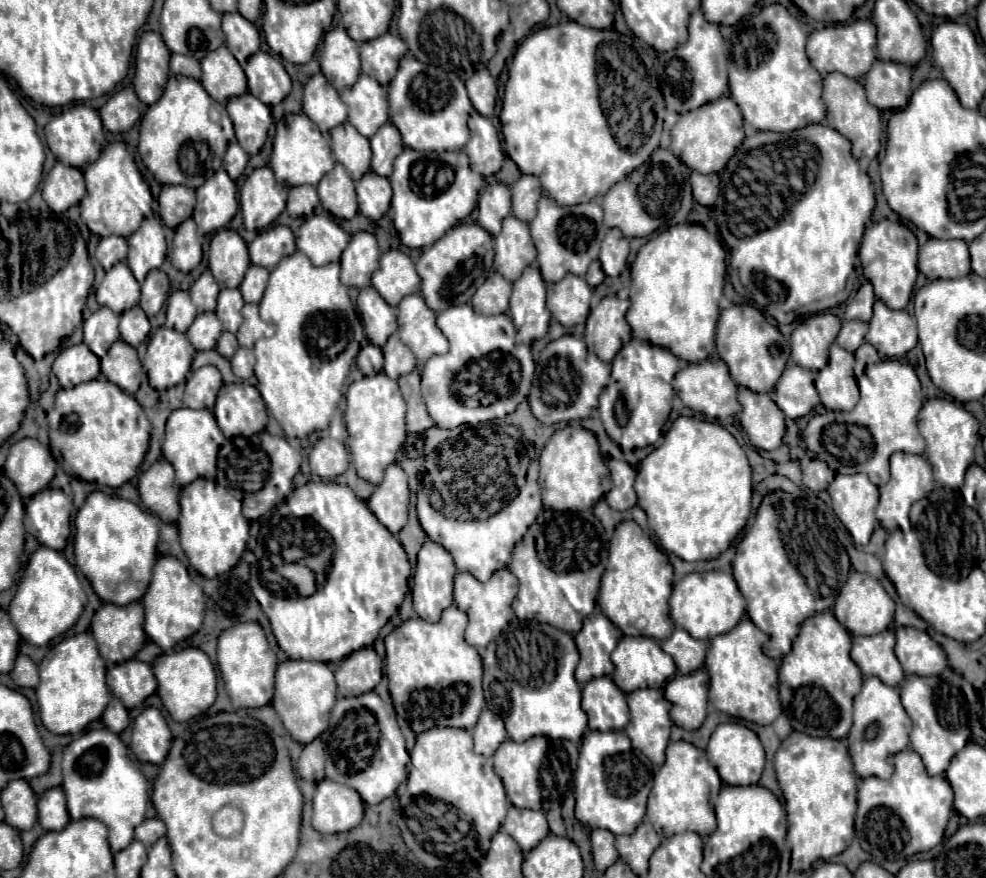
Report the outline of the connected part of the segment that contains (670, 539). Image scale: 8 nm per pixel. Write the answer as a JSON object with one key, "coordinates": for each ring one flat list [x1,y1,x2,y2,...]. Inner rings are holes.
{"coordinates":[[679,417,665,433,663,445,641,461,635,491,639,497,637,505,647,513,649,527,657,535,661,547,685,561,717,559,751,515,751,467,745,451,725,427,695,417]]}

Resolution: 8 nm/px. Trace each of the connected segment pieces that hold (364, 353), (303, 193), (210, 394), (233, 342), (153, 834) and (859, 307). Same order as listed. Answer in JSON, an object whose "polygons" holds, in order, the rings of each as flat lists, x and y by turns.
{"polygons":[[[365,345,361,347,357,355,357,367,363,371,363,375,375,375,383,369,383,353,377,345]],[[299,185,289,189,287,213,291,217,311,217,317,205,319,205,319,197,313,185]],[[205,365,193,371,185,387,185,407,191,409,213,409,217,391,221,389,221,373,213,365]],[[225,331,225,333,221,335,219,343,217,343,217,351,219,351,223,357,231,359,231,357,233,357,233,353,235,353,237,349,239,349,239,345,237,345,237,339,235,339,235,335]],[[145,819,135,829,135,839,141,841,145,847,151,847,163,835,165,835,165,823,161,819]],[[865,281,857,295,853,297,853,301,847,305,845,311,845,319,857,319,857,321,869,321,871,319,871,311,873,311,873,303,875,303,875,295,873,295,873,285,869,281]]]}

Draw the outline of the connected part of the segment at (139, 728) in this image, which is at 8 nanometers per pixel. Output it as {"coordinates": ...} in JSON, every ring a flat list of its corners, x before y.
{"coordinates":[[145,707,133,721,133,737,131,737,131,751,139,761,161,765,171,747,171,731,155,707]]}

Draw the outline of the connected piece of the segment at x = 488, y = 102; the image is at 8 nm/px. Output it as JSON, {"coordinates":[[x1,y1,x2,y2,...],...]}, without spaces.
{"coordinates":[[477,69,477,73,467,79,465,86,473,107,483,117,493,117,497,101,497,83,491,73,487,69]]}

